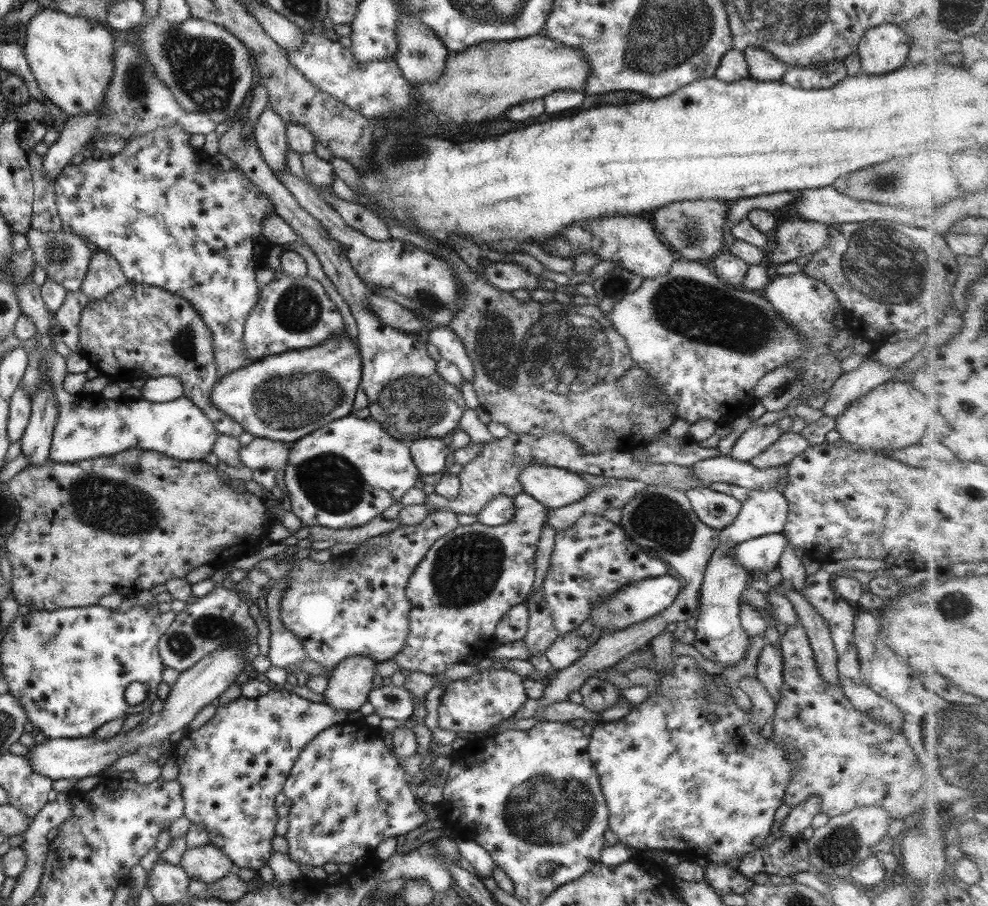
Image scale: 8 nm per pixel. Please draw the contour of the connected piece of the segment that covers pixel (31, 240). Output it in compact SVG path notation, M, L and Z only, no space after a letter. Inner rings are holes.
M31 227L24 232L24 236L34 265L37 264L45 272L46 278L60 284L66 291L77 294L91 260L91 251L83 242L84 239L66 229L41 232Z

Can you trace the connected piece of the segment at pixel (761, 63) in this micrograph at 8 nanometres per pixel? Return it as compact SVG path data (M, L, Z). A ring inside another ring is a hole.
M745 48L743 57L747 63L747 77L761 82L780 81L787 68L771 53L761 51L759 48Z

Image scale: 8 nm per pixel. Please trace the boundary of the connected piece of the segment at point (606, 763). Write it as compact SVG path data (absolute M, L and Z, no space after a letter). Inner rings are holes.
M688 655L675 656L675 666L669 676L659 679L659 688L648 692L648 697L639 704L631 705L631 710L613 722L597 722L590 734L587 752L589 760L596 767L600 789L610 815L609 830L617 835L617 842L623 846L637 850L653 849L671 853L692 852L695 856L707 862L727 865L729 860L741 860L745 854L756 848L765 846L764 838L769 836L769 828L773 822L773 815L777 807L782 805L786 784L791 780L795 770L798 752L795 749L786 749L778 745L772 738L763 737L759 733L761 728L753 726L751 713L743 711L735 705L733 697L726 701L715 701L706 697L706 690L702 687L705 674L695 668L695 660ZM714 712L717 720L714 723L707 721L707 714Z

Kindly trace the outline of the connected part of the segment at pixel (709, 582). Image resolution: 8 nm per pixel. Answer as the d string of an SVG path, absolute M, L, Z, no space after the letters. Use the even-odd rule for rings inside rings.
M719 542L704 570L699 590L698 609L694 626L694 643L692 646L707 660L719 663L723 668L734 666L742 657L748 645L749 638L741 630L738 612L739 597L747 588L746 580L751 576L744 567L739 567L731 559L733 543Z

